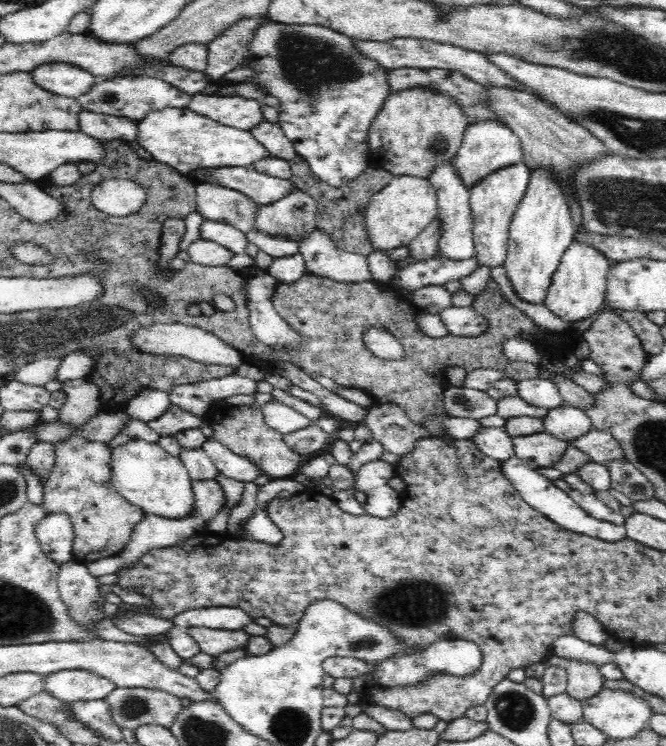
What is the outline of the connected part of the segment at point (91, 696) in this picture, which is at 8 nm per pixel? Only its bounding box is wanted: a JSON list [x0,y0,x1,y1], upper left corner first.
[45,670,117,703]

